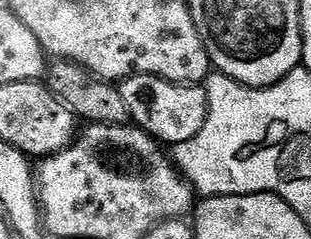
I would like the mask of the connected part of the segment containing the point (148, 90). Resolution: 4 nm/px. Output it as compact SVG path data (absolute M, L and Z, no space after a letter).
M133 74L131 78L125 78L118 86L120 96L124 96L124 105L130 113L130 122L145 132L151 134L160 144L173 148L192 140L204 128L204 120L208 120L208 96L205 85L185 86L179 82L169 82L160 76L151 74Z

